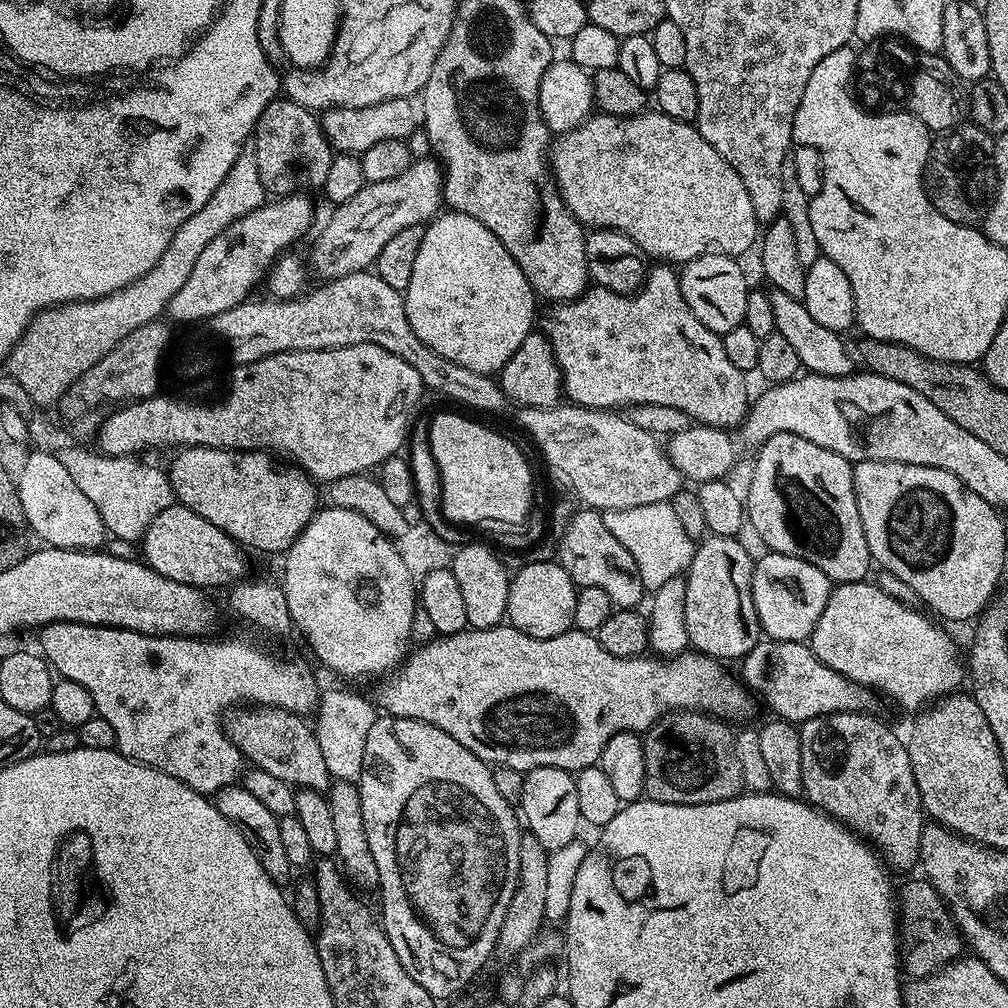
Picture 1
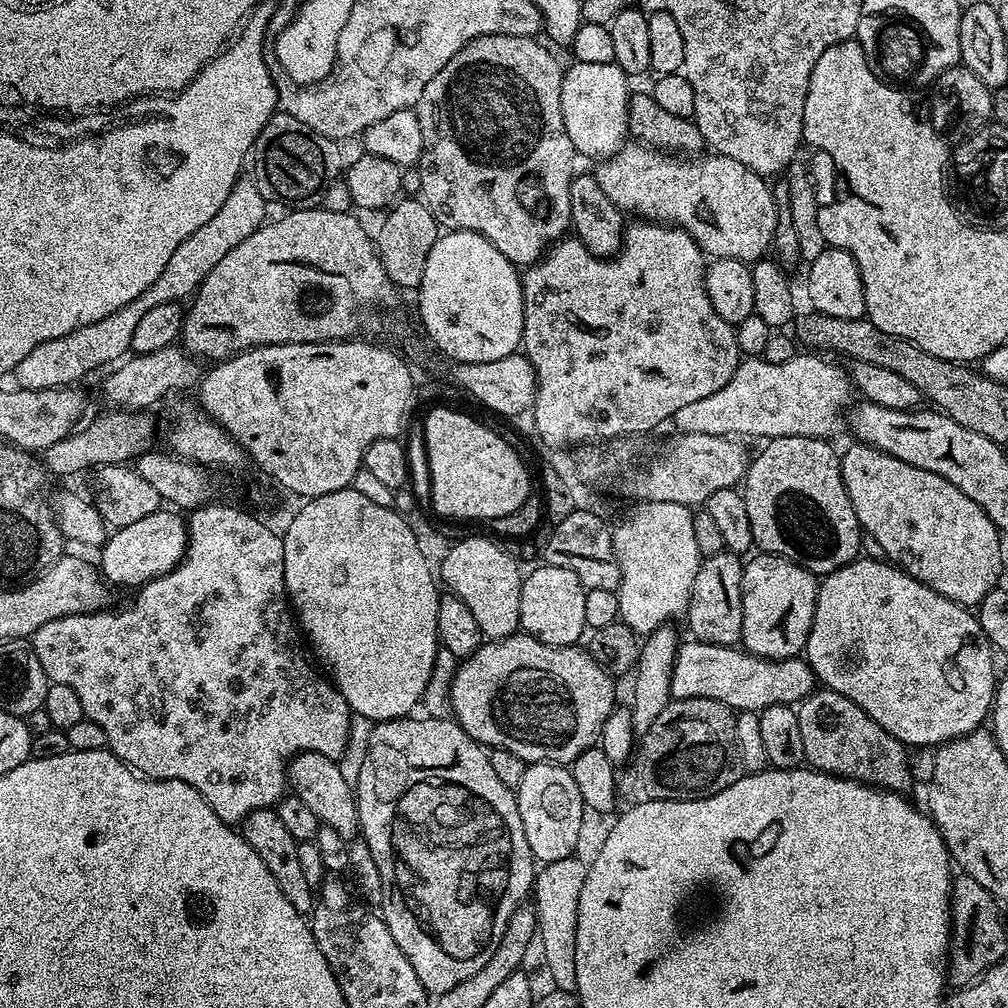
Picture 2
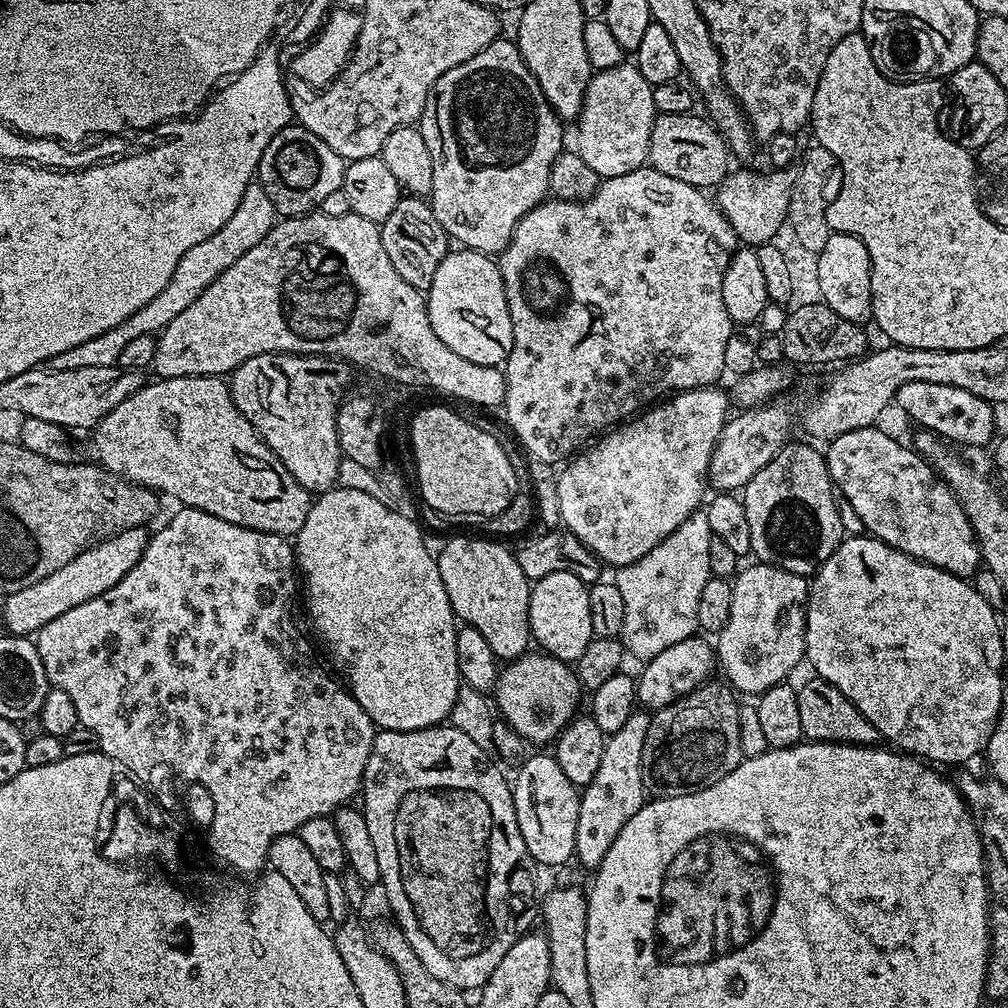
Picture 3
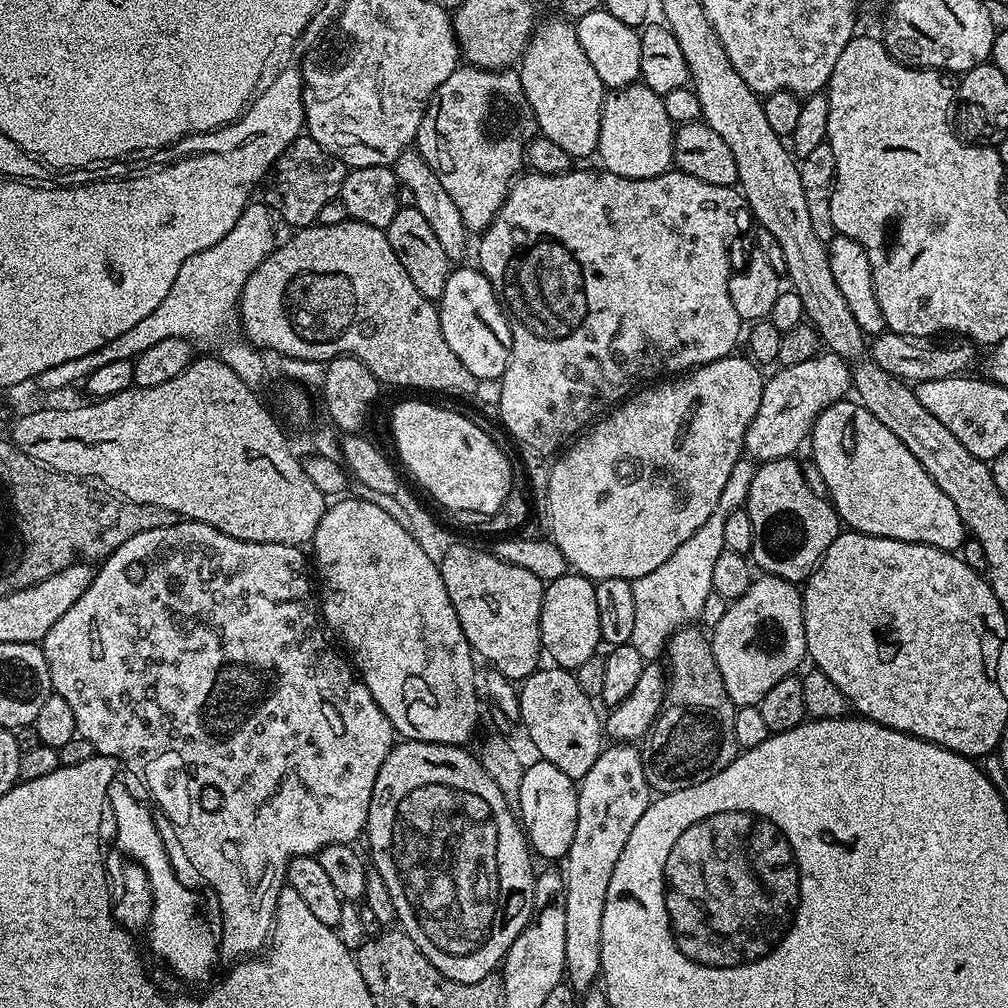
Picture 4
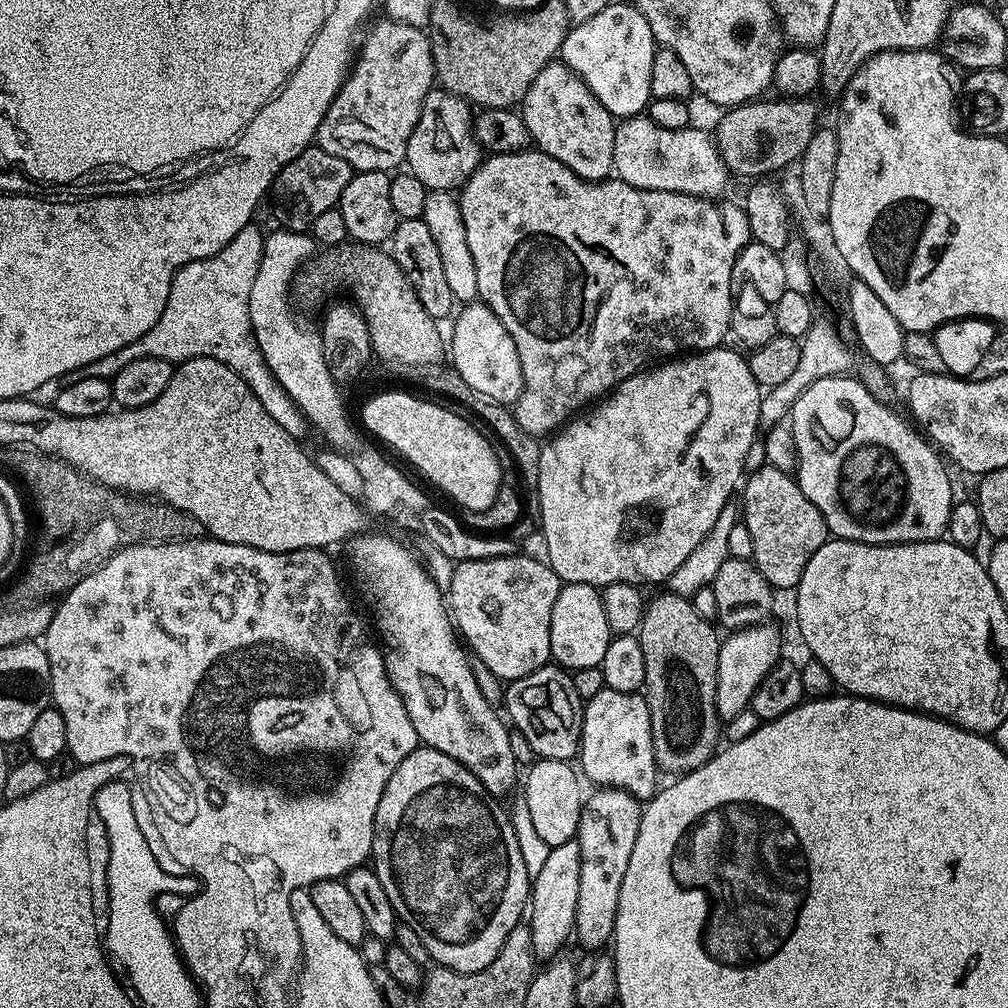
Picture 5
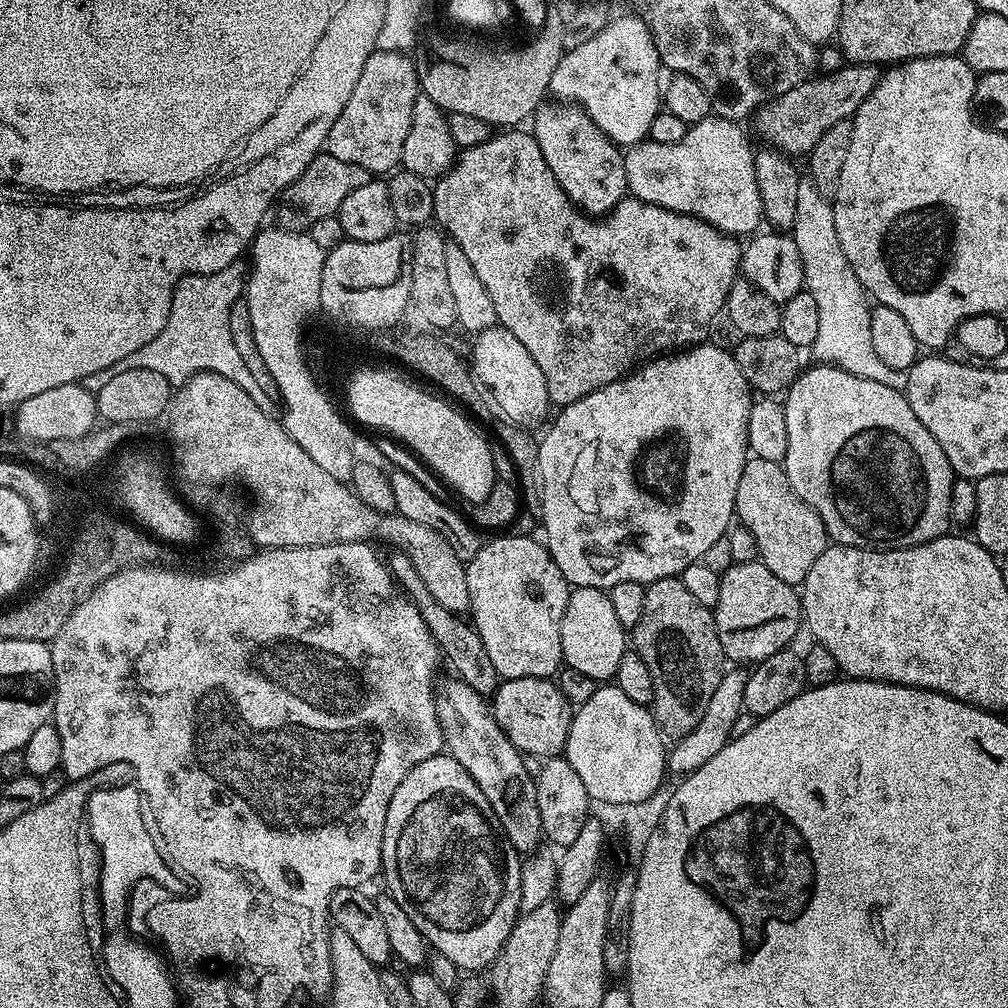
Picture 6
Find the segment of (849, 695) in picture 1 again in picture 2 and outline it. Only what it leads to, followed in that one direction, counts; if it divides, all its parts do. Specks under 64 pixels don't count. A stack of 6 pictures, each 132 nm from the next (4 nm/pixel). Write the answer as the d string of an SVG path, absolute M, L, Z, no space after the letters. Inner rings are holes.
M692 638L681 643L674 658L674 670L670 674L670 690L672 699L685 700L686 698L714 698L736 712L758 712L775 704L799 705L801 700L812 695L818 681L808 665L807 659L793 658L791 660L767 660L755 656L753 652L745 652L743 647L727 644L707 644Z

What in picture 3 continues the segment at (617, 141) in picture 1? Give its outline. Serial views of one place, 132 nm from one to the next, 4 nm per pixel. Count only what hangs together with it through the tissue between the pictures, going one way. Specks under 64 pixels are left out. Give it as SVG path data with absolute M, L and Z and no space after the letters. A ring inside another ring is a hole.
M776 170L773 176L747 176L740 172L724 177L715 189L714 203L728 220L728 228L741 236L748 246L759 246L769 243L776 235L778 228L787 221L790 206L790 190L794 186L795 171Z

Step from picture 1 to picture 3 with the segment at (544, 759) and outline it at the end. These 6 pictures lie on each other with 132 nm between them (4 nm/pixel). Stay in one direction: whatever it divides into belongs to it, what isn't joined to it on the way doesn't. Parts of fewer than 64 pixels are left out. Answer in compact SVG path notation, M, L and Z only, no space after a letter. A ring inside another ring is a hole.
M525 654L507 661L495 680L494 708L529 745L551 745L571 720L576 719L582 685L565 661L547 654Z

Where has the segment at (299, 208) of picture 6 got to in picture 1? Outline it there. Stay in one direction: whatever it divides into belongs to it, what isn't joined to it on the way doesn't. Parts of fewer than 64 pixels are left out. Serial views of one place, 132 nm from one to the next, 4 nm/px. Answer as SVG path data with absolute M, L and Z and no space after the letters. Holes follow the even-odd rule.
M287 98L271 100L256 120L254 143L258 158L258 174L265 193L273 197L290 196L303 190L312 194L323 189L334 149L319 119L309 109Z

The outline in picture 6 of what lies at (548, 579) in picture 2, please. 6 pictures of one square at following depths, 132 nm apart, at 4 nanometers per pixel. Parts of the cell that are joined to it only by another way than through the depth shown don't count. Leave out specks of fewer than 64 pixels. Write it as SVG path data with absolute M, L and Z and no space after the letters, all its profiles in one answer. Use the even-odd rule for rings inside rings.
M573 587L568 593L568 601L560 623L563 663L567 667L586 674L598 682L615 677L617 662L626 650L626 630L610 606L607 591L602 588Z

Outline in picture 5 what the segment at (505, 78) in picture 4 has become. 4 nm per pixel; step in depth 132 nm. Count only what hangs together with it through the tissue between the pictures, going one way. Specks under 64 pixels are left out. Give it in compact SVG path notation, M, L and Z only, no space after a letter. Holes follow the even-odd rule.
M433 90L424 99L420 120L408 139L406 168L429 190L446 192L459 189L468 183L480 167L482 147L476 140L474 112L471 110L473 111L469 101L462 96L455 96L452 92Z

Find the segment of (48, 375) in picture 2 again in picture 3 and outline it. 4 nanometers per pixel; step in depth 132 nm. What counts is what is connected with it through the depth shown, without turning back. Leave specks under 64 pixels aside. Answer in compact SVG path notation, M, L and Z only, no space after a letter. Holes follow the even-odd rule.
M259 182L248 184L242 198L236 201L236 209L226 222L226 226L222 226L222 230L210 234L210 238L206 238L206 242L198 242L198 246L193 246L192 249L186 250L186 254L182 254L166 290L162 290L162 294L158 294L158 298L154 298L146 306L142 306L142 310L130 314L130 318L126 318L126 322L114 326L114 330L106 330L106 334L98 334L98 338L90 338L90 342L82 342L82 346L74 346L74 350L66 350L66 354L58 354L50 361L51 369L78 370L78 366L110 368L119 365L122 349L133 338L159 334L166 325L174 322L174 318L178 318L178 314L182 314L182 310L186 310L186 306L190 306L190 302L194 302L194 298L198 298L198 294L202 294L202 290L206 290L206 286L210 286L210 282L214 282L214 278L218 278L218 274L222 274L230 266L234 266L234 262L238 262L238 258L242 258L242 254L246 254L254 246L258 246L258 242L262 242L262 238L266 238L266 234L270 234L277 219L278 213L274 202L270 202L270 194L266 194L266 190Z

